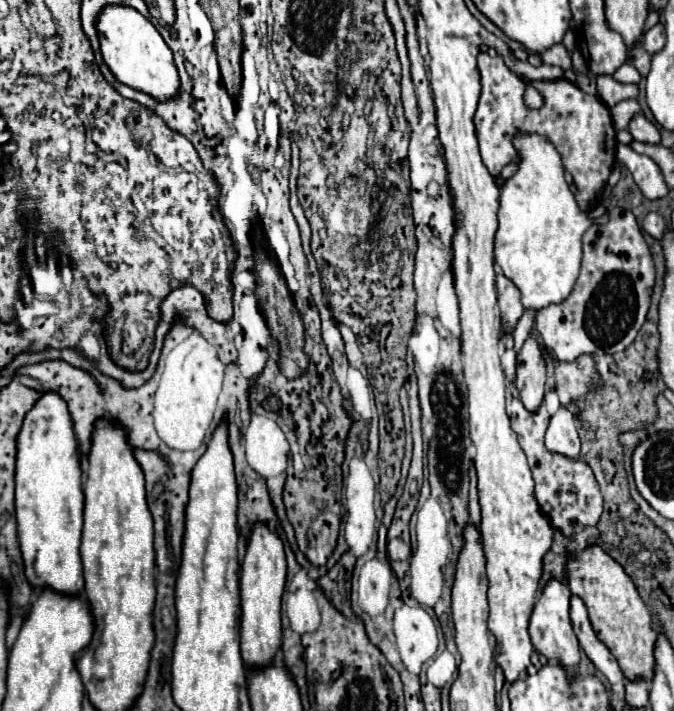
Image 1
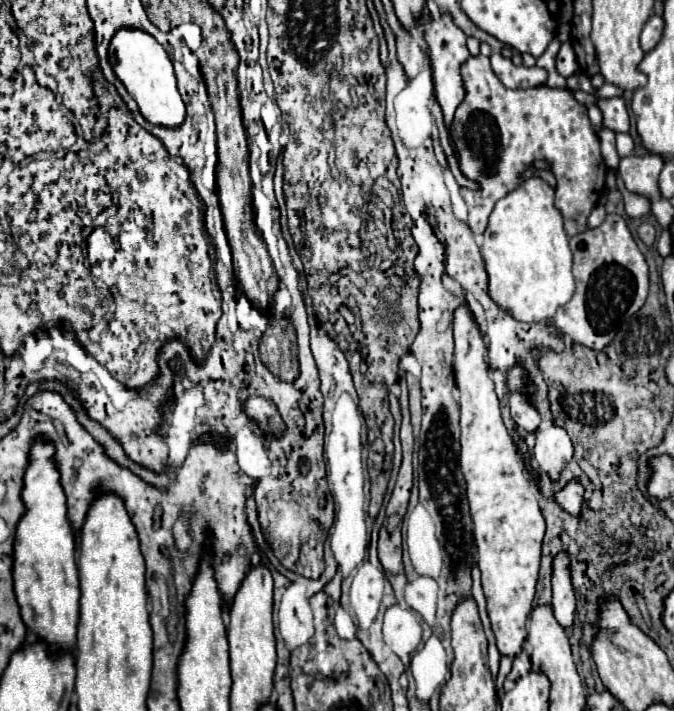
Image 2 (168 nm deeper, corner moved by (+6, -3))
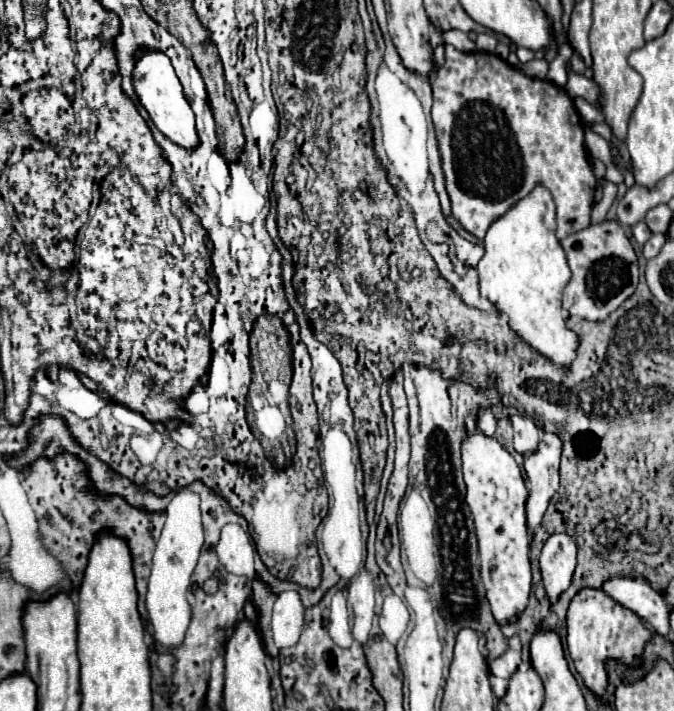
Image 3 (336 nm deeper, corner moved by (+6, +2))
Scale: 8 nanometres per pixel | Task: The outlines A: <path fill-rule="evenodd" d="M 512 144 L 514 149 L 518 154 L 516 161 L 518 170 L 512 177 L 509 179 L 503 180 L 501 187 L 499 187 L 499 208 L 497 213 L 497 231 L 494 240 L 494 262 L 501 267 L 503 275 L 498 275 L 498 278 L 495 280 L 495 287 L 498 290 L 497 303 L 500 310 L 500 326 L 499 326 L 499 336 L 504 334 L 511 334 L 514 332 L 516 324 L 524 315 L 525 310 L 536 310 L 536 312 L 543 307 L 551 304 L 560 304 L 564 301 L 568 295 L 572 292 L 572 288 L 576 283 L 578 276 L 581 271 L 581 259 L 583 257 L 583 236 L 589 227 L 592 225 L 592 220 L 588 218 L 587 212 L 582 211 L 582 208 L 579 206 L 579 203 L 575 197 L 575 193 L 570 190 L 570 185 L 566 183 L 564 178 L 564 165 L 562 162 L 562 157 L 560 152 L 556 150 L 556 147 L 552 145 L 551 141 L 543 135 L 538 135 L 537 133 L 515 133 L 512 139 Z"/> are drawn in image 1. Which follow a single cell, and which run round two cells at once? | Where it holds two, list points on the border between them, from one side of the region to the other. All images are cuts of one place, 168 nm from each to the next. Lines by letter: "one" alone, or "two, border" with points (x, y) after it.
A: two, border (503, 275), (519, 291), (521, 304), (525, 309)

